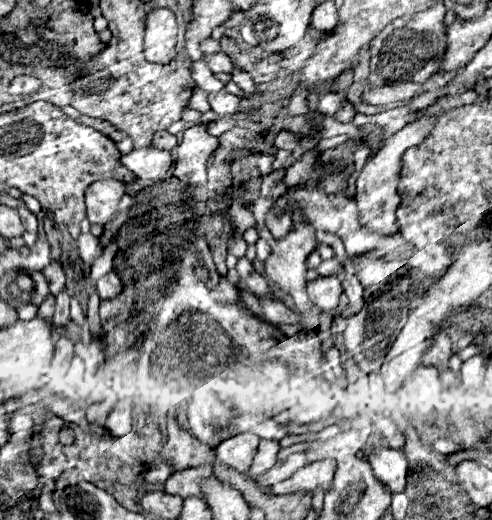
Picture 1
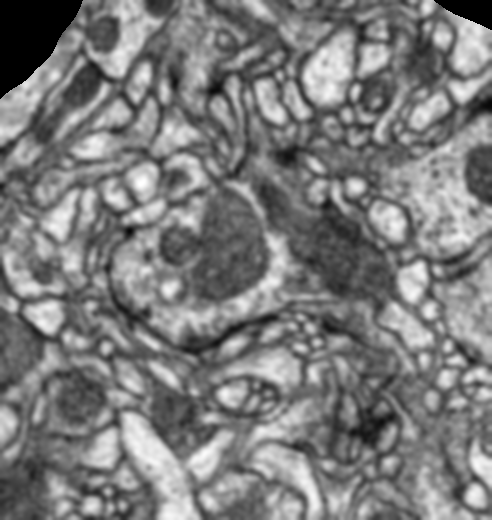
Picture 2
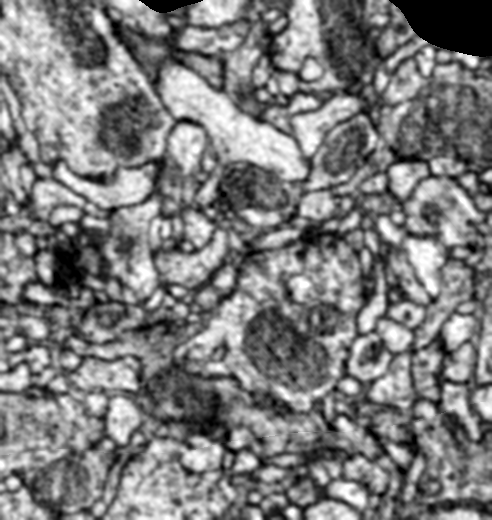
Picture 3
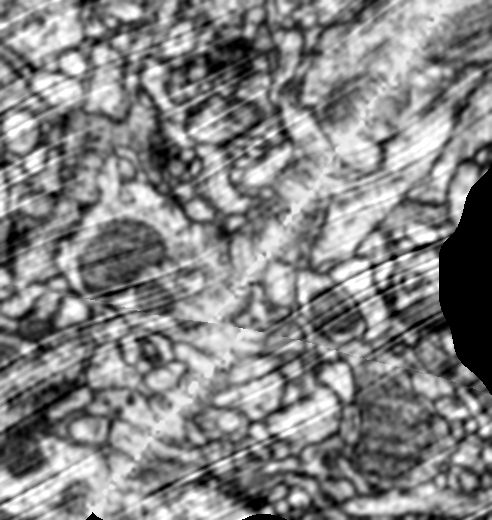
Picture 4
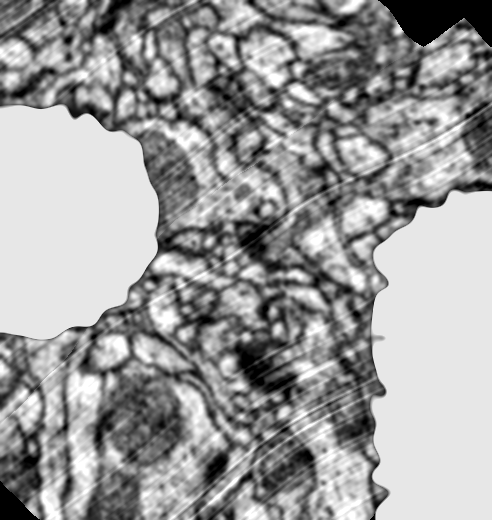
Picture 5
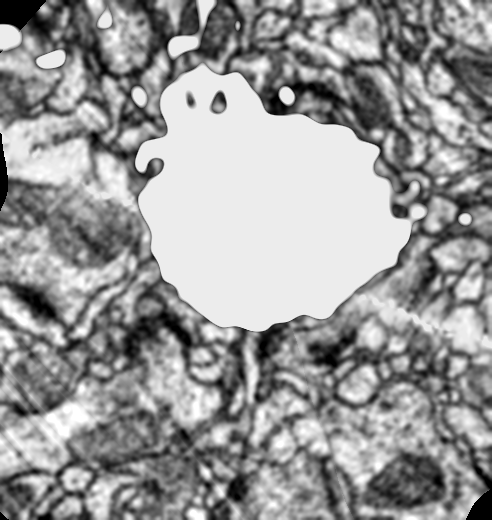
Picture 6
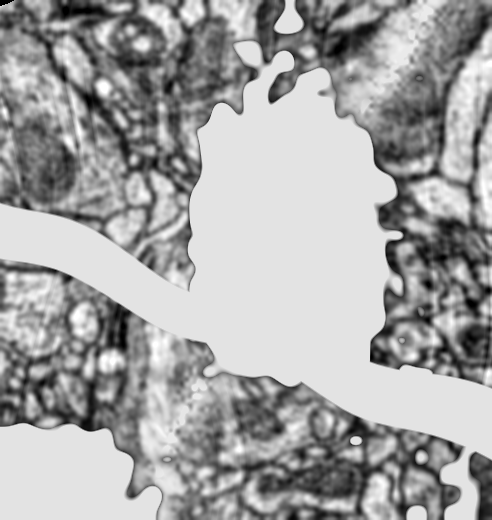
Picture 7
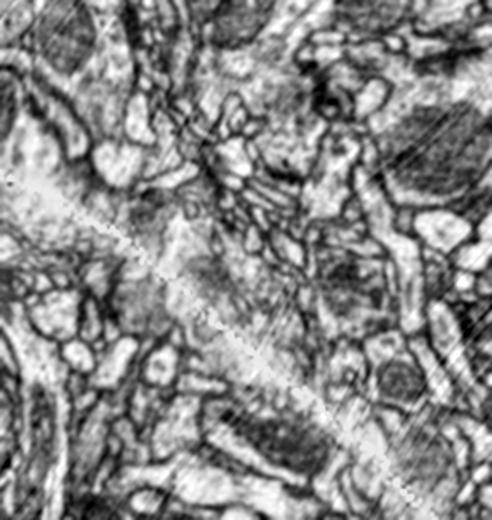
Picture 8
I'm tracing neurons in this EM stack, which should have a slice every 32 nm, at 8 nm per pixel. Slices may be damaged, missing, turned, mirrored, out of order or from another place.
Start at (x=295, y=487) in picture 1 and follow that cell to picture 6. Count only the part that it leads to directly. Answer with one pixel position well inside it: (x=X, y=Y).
(x=360, y=38)

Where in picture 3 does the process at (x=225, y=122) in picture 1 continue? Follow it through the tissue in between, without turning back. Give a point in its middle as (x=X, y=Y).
(x=69, y=359)

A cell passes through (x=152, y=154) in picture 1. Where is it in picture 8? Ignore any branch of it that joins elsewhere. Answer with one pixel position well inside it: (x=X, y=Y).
(x=120, y=164)

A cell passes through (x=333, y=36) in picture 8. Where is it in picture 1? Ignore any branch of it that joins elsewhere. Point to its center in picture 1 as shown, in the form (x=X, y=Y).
(x=329, y=103)

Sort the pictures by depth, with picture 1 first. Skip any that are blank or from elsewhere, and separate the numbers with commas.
1, 2, 3, 4, 5, 6, 7, 8

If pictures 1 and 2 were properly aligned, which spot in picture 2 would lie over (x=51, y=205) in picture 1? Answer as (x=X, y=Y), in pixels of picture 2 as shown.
(x=407, y=168)

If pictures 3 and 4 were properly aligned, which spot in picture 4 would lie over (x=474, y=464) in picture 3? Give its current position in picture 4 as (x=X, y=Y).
(x=27, y=408)

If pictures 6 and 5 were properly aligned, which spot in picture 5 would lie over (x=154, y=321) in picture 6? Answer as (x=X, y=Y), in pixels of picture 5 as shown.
(x=245, y=364)

